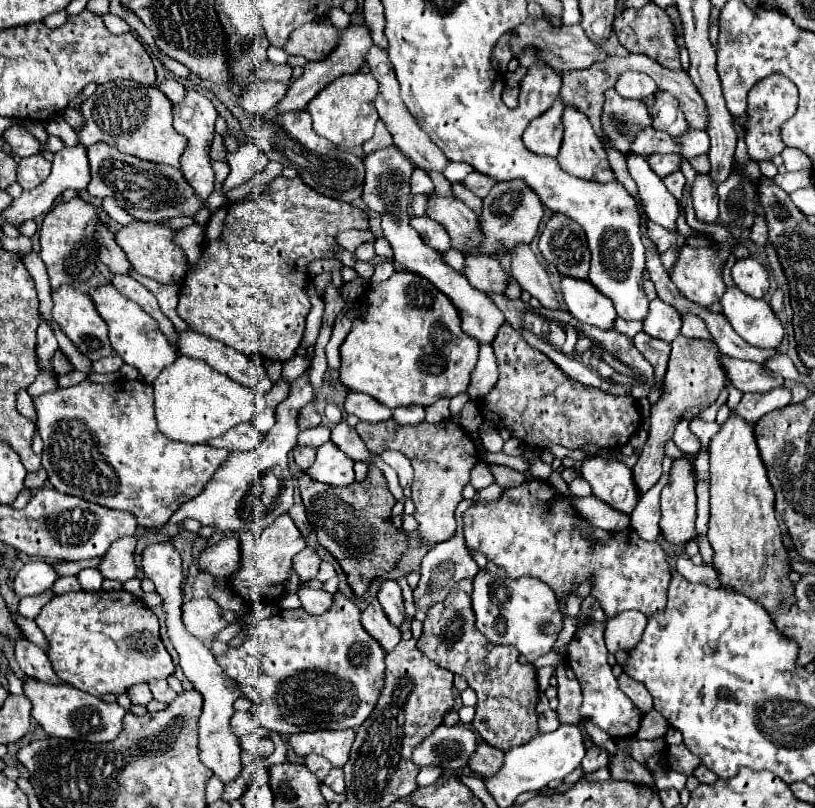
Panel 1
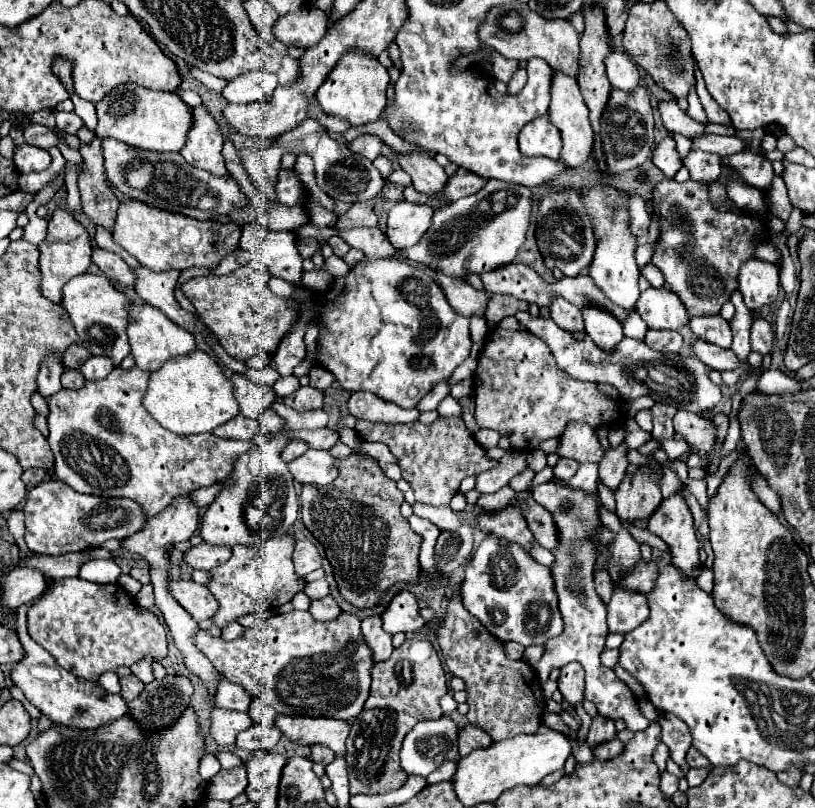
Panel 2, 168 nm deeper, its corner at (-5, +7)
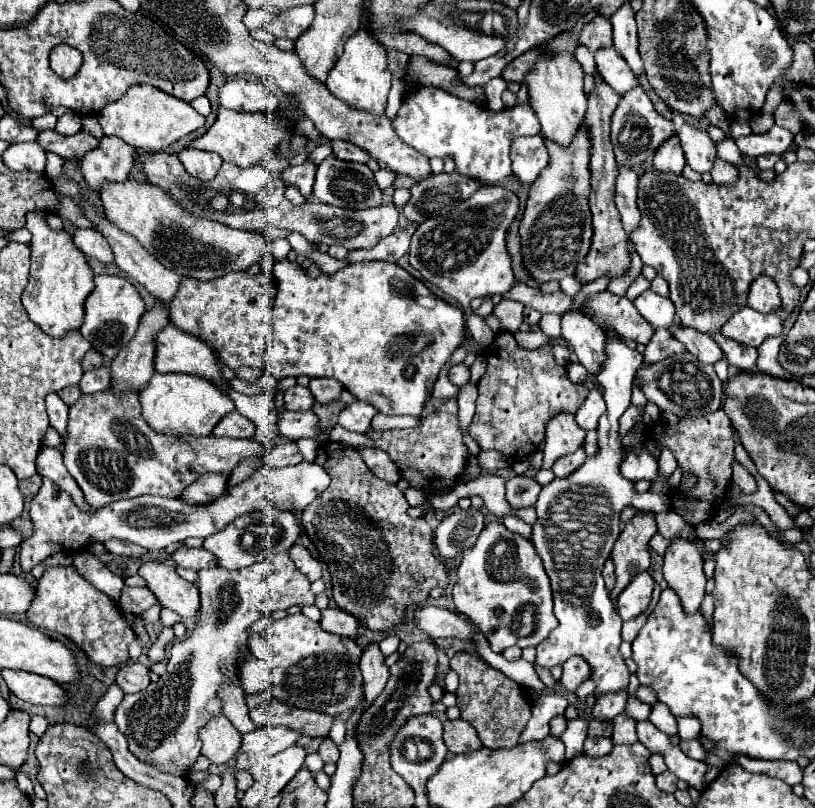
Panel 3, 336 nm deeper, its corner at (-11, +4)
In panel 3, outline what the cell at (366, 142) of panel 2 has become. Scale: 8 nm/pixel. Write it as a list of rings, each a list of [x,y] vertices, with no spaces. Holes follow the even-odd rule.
[[[333,141],[333,155],[341,161],[353,161],[353,163],[367,163],[369,155],[363,153],[357,145],[351,145],[349,141]]]

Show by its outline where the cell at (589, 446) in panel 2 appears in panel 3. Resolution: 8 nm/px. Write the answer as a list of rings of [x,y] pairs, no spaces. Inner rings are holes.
[[[557,413],[545,425],[545,449],[541,469],[551,469],[557,457],[573,453],[581,447],[585,431],[575,423],[573,413]]]

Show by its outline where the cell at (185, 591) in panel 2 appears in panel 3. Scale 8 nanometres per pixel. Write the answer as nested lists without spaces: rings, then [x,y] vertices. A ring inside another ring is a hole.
[[[153,561],[153,563],[143,563],[137,573],[147,581],[147,587],[153,591],[153,595],[157,597],[161,607],[173,609],[181,617],[195,617],[195,613],[199,609],[199,589],[197,589],[195,583],[189,583],[189,581],[181,579],[175,573],[175,567],[169,567],[165,563],[155,563]]]

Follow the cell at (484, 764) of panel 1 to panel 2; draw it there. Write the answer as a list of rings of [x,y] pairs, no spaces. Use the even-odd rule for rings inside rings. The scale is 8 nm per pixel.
[[[467,724],[465,728],[461,728],[461,734],[459,734],[459,756],[465,758],[465,756],[469,756],[469,752],[487,748],[491,744],[493,744],[493,740],[489,738],[489,734],[485,734],[481,728],[477,728],[473,724]]]

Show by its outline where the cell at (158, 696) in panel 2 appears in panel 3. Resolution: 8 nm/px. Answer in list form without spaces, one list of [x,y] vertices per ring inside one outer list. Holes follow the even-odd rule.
[[[277,553],[267,557],[261,563],[255,563],[247,569],[239,571],[227,571],[221,567],[215,569],[203,569],[199,571],[199,599],[201,607],[195,617],[195,627],[191,635],[171,647],[171,657],[167,661],[167,673],[159,677],[157,683],[149,683],[147,689],[125,695],[121,705],[115,711],[115,723],[119,731],[125,735],[129,743],[129,751],[139,759],[149,765],[153,765],[161,773],[169,773],[175,777],[189,777],[189,767],[197,761],[199,751],[201,751],[201,739],[199,739],[199,729],[211,721],[213,717],[221,715],[221,699],[217,693],[221,691],[225,681],[239,681],[239,659],[241,657],[251,657],[253,653],[249,651],[247,637],[249,637],[249,627],[265,617],[271,615],[279,609],[289,609],[291,605],[313,605],[315,595],[309,589],[307,577],[295,569],[295,565],[289,561],[289,553]]]

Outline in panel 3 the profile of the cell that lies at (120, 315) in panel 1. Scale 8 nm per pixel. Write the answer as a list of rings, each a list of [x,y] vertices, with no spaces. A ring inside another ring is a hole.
[[[167,325],[161,333],[157,333],[155,357],[155,369],[159,373],[197,375],[211,381],[225,393],[229,393],[231,389],[221,375],[215,353],[197,337],[189,337],[183,331],[175,329],[175,325]]]

